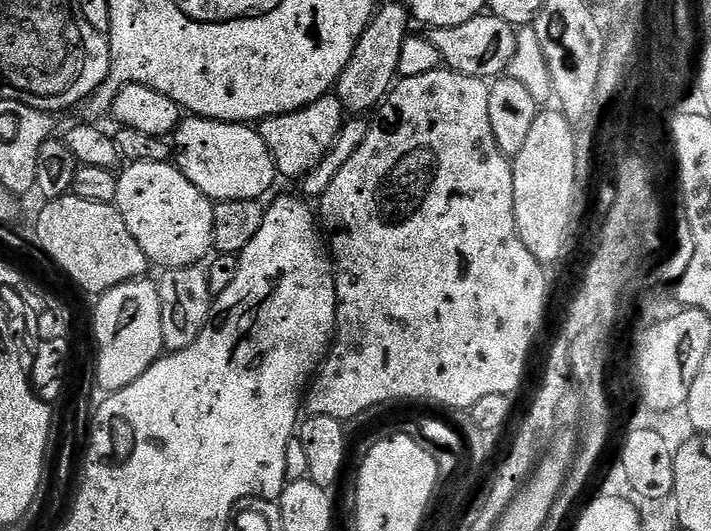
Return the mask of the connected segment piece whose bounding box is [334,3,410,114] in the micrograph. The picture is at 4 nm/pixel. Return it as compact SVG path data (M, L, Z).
M403 3L384 4L377 7L371 22L366 26L362 38L354 46L354 54L350 54L350 62L346 62L346 70L336 79L334 95L342 102L342 106L352 114L368 114L379 109L384 97L392 91L400 71L398 58L402 54L402 42L410 34L410 13Z

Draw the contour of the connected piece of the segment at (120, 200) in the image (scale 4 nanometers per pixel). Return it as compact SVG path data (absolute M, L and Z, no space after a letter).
M138 162L125 169L118 176L114 207L126 222L126 230L134 234L134 242L142 246L142 254L153 265L161 264L159 267L164 270L200 264L213 251L213 201L202 195L175 163Z

